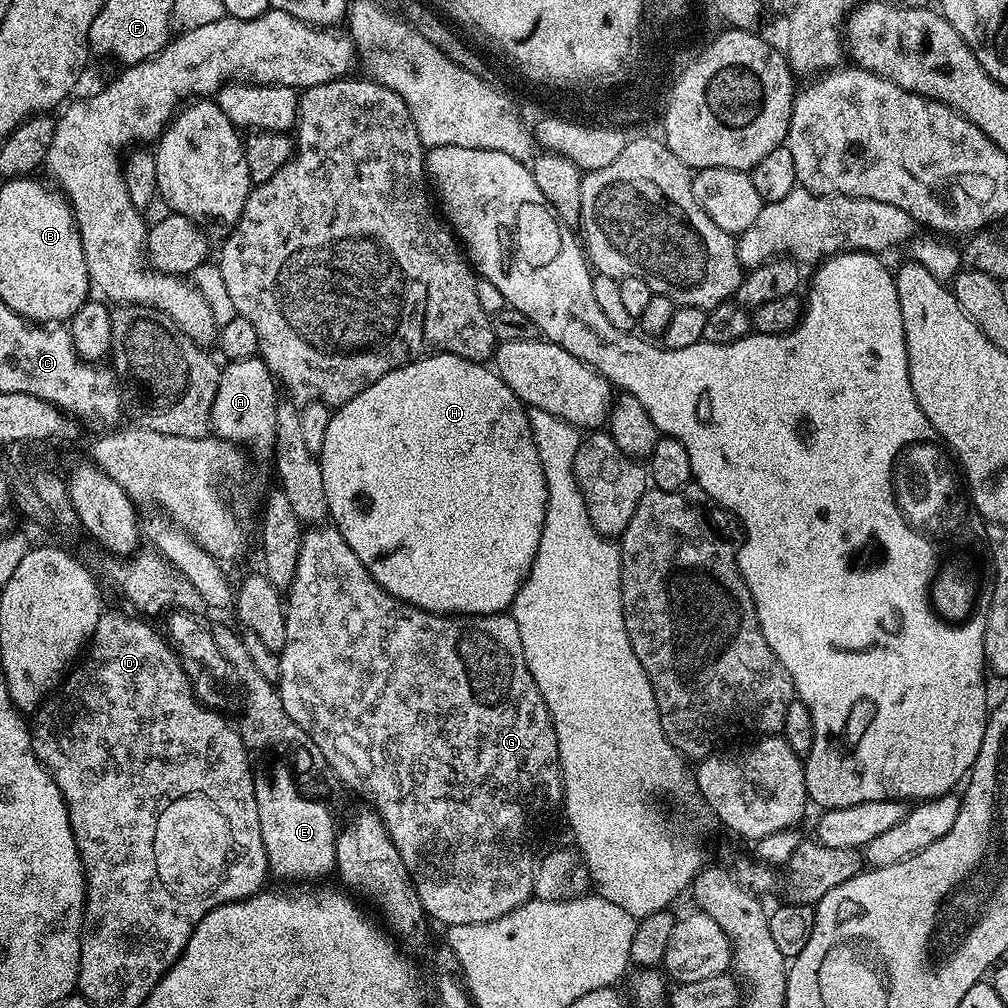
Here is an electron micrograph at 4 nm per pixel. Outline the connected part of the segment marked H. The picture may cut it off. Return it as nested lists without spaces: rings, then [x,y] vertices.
[[[437,352],[390,370],[390,374],[378,378],[378,382],[366,386],[362,394],[350,398],[350,402],[339,405],[333,411],[330,426],[326,426],[326,442],[322,442],[318,459],[322,466],[322,486],[326,486],[331,523],[342,534],[342,538],[346,538],[346,546],[358,554],[358,562],[366,566],[372,578],[391,596],[413,604],[415,608],[441,614],[494,616],[511,609],[538,554],[548,491],[546,478],[542,474],[542,462],[538,462],[538,446],[534,446],[534,434],[530,430],[528,408],[491,367],[449,352]]]

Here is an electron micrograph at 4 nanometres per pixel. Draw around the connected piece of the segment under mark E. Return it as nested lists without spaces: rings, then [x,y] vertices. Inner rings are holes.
[[[291,767],[276,768],[272,772],[272,781],[268,785],[257,787],[256,801],[258,802],[258,826],[262,826],[262,846],[266,846],[266,858],[268,859],[268,871],[273,877],[277,876],[280,880],[308,880],[304,882],[320,882],[323,876],[333,875],[336,866],[336,834],[338,824],[332,821],[332,812],[320,800],[311,800],[308,796],[300,793],[300,788],[296,785],[297,777],[294,775]]]

